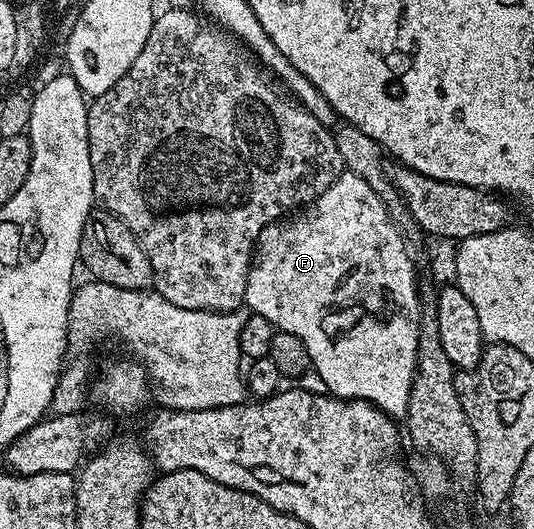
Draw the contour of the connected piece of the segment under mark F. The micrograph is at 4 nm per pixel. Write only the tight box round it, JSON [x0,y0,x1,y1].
[243,172,419,419]

